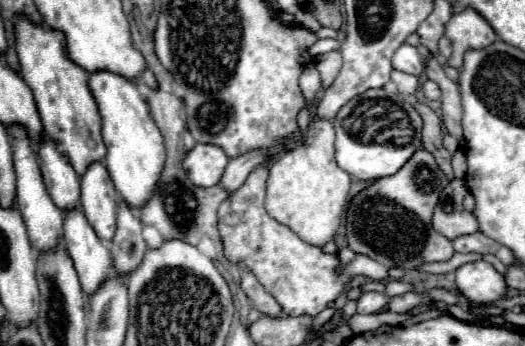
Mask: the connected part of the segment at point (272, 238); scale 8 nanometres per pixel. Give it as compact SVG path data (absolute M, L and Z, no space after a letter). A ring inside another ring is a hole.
M269 160L259 164L247 178L247 182L235 190L219 206L219 232L223 240L225 258L233 264L241 264L255 274L263 288L275 296L283 312L289 316L317 316L331 302L335 302L355 276L367 276L371 280L385 280L387 268L373 258L357 254L351 262L341 266L339 254L327 254L319 246L305 244L285 224L271 218L265 210L265 188L269 176Z

